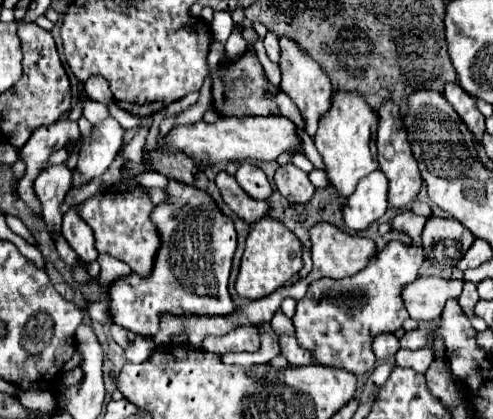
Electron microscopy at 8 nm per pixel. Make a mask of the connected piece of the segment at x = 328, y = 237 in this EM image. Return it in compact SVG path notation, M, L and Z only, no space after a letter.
M317 222L311 230L309 230L309 236L311 236L311 254L313 254L313 270L305 276L305 278L299 278L293 286L283 286L281 292L285 296L291 296L297 300L297 294L303 296L305 290L309 288L309 282L315 282L315 280L321 280L321 278L345 278L345 276L353 276L355 272L359 272L365 262L377 252L375 248L375 242L369 240L369 238L361 238L361 236L355 236L347 230L341 230L339 226L335 224L329 224L329 222Z

